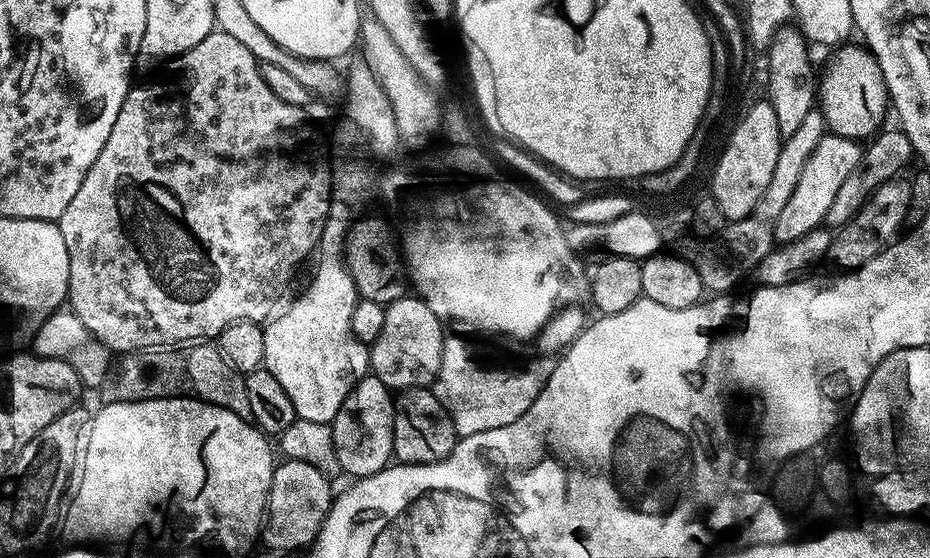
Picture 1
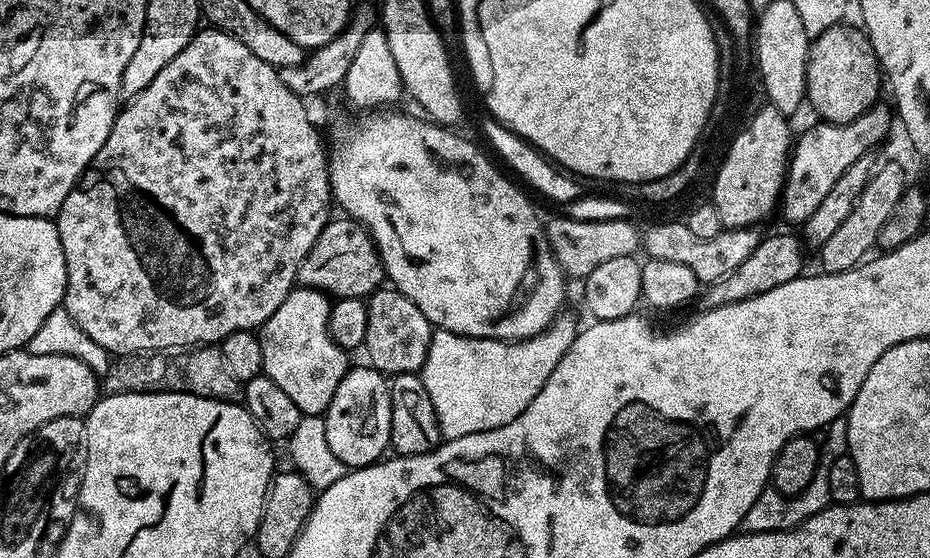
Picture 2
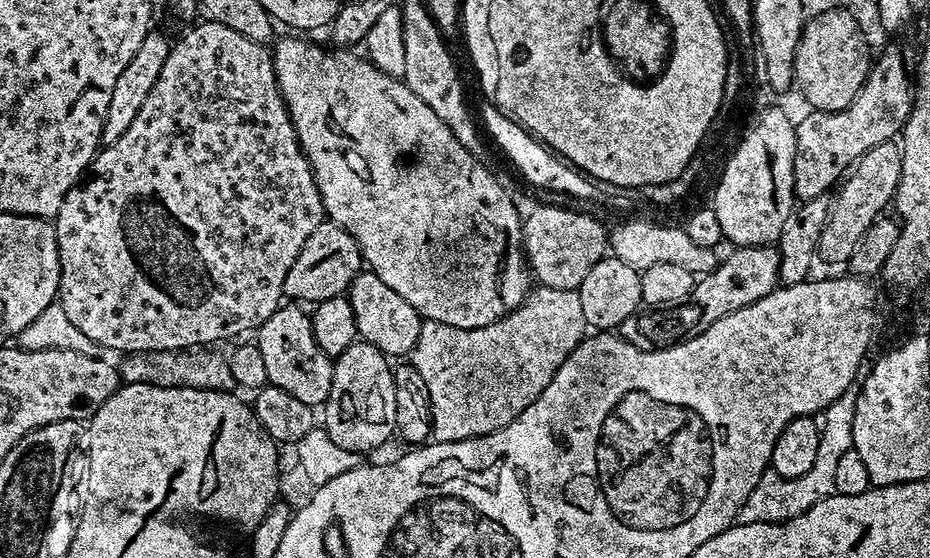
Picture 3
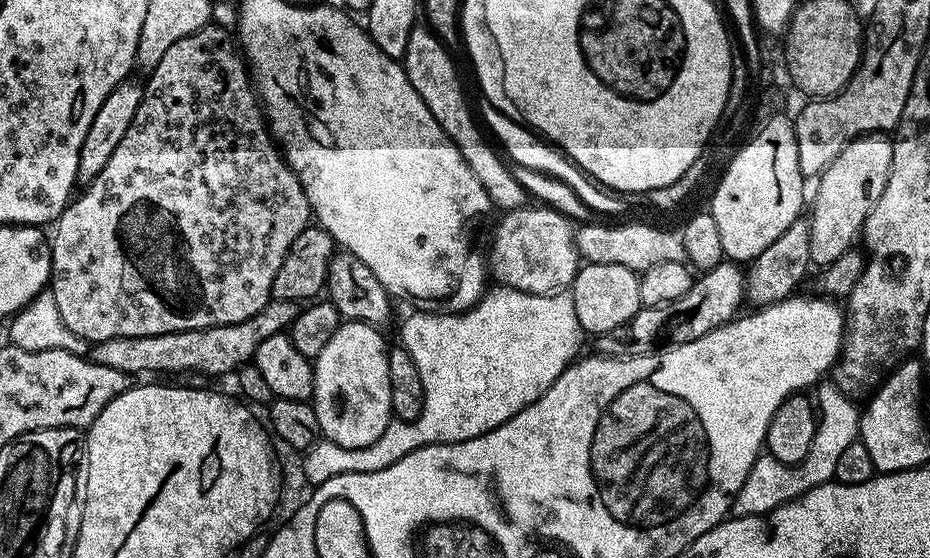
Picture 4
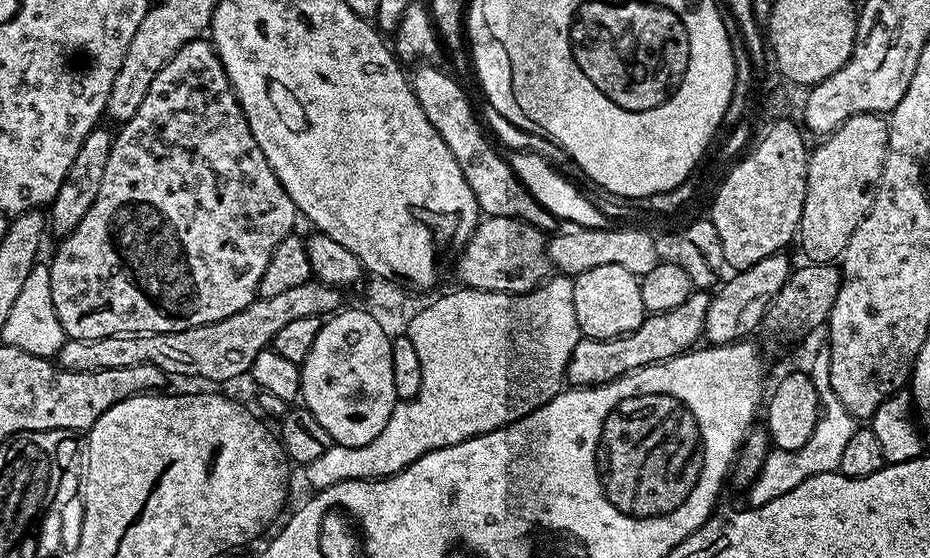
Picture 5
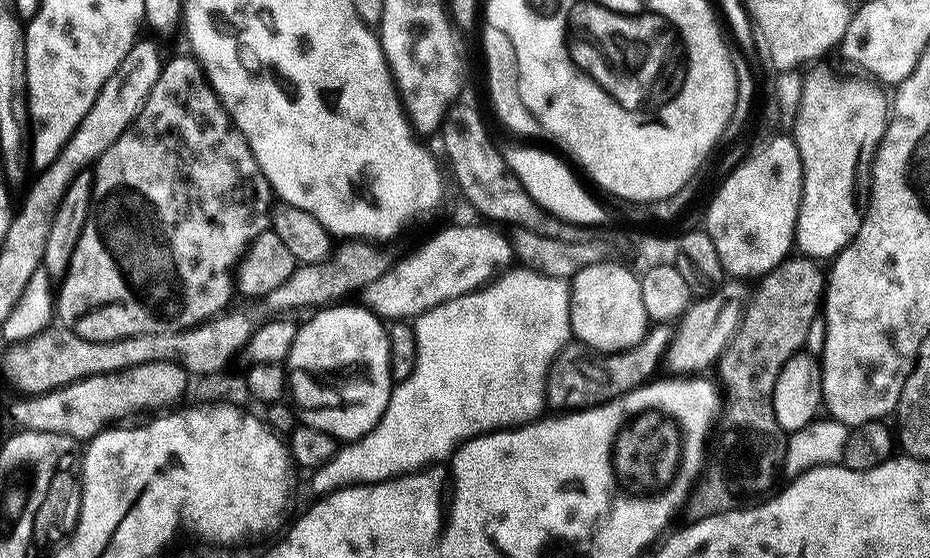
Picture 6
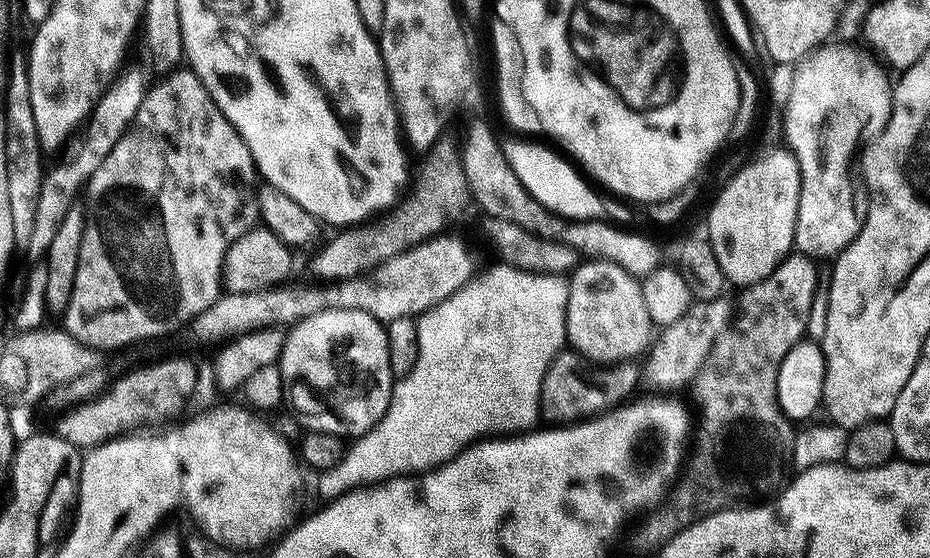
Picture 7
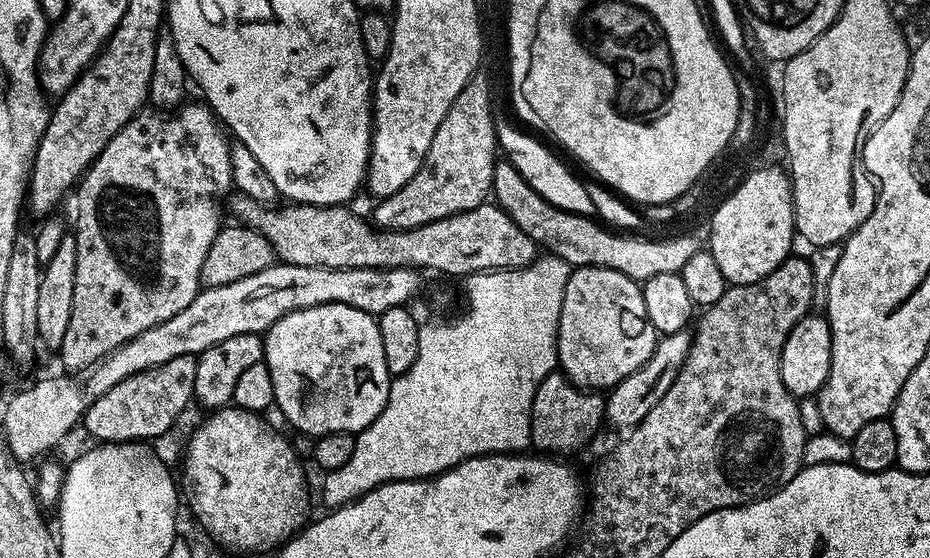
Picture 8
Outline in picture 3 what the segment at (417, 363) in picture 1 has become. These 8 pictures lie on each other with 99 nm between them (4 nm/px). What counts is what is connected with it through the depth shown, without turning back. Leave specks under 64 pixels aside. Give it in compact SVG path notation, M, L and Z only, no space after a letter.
M361 270L348 287L347 298L350 310L354 310L356 335L363 343L374 346L383 356L389 358L404 358L411 353L418 342L418 334L422 317L402 298L402 294L390 290L382 278L378 278L370 270Z

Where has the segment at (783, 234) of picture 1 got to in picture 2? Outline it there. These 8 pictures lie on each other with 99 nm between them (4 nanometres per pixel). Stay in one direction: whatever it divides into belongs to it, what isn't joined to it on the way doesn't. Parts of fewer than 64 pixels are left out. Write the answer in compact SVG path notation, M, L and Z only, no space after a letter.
M877 102L872 105L869 112L854 118L854 122L845 124L816 122L813 128L806 129L797 140L795 137L786 169L784 190L780 194L779 215L784 215L796 226L803 226L810 218L810 214L818 210L826 194L830 194L834 182L842 178L843 172L854 166L858 158L869 155L875 144L880 144L887 138L888 131L892 128L892 120L894 124L893 109L889 105L888 108L884 102Z

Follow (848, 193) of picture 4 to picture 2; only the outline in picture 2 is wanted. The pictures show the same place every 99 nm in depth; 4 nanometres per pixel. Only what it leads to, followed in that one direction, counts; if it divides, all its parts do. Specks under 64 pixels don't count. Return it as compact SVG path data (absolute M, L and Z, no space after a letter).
M881 163L877 167L866 182L862 194L856 199L846 222L842 222L842 226L838 226L838 230L834 230L834 234L830 234L830 238L826 238L826 242L818 250L820 264L824 267L821 269L825 273L849 272L877 247L878 234L882 226L886 226L894 206L898 206L898 198L902 198L905 187L904 172L898 165Z

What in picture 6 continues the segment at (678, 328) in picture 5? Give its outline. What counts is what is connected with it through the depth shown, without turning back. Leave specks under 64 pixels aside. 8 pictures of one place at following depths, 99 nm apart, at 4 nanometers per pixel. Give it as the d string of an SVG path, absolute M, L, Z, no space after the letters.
M656 322L648 332L632 348L624 352L596 352L579 342L569 342L554 358L548 371L546 382L546 404L552 410L579 410L593 408L595 404L603 404L605 400L613 400L632 388L653 379L657 375L656 367L665 363L668 347L672 344L674 328L668 322Z

